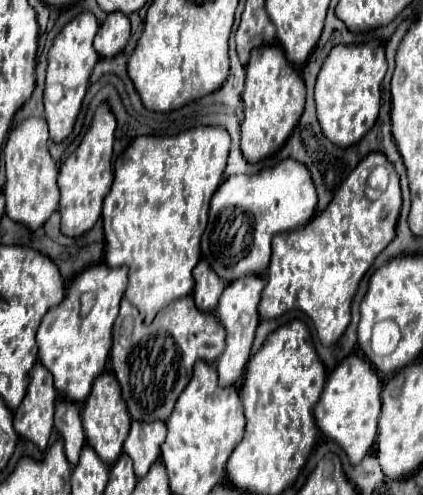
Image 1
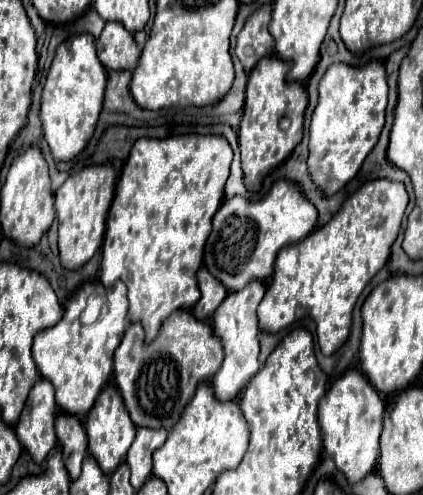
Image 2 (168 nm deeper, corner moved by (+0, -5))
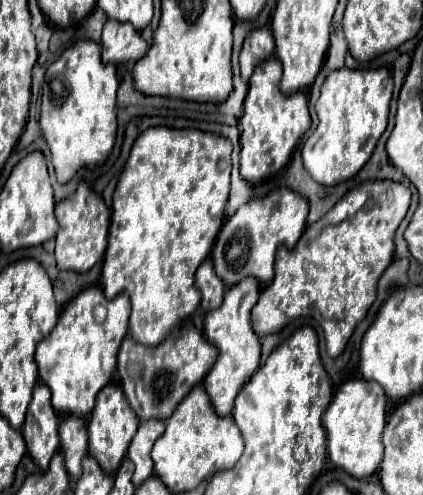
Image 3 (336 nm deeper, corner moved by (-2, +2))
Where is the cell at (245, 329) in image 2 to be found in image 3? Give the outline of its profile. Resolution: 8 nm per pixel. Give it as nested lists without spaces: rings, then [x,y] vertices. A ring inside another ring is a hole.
[[[246,277],[244,281],[226,291],[226,297],[218,309],[206,313],[204,317],[204,335],[218,347],[218,361],[206,375],[204,385],[210,401],[214,401],[214,409],[218,409],[218,415],[222,417],[232,411],[238,391],[260,365],[260,339],[250,325],[250,311],[256,305],[258,295],[260,281],[254,277]]]

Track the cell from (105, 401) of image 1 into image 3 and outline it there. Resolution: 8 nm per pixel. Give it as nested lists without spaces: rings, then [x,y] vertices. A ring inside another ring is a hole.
[[[116,383],[106,385],[98,397],[96,397],[96,407],[90,415],[88,421],[88,441],[90,441],[90,455],[102,465],[102,469],[106,469],[106,473],[116,473],[118,465],[122,463],[130,441],[134,439],[138,429],[138,419],[134,417],[130,405],[126,405],[126,397],[122,393],[122,387]]]

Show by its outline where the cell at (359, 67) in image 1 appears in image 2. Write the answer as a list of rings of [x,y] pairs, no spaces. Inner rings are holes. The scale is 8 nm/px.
[[[374,60],[360,68],[348,64],[332,64],[328,68],[320,82],[320,100],[312,116],[308,148],[308,172],[322,194],[332,196],[356,176],[384,128],[386,102],[388,84],[382,62]]]

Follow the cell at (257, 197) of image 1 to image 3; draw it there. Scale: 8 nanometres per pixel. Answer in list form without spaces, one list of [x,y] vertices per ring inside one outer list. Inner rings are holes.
[[[282,187],[278,191],[268,193],[266,197],[250,199],[234,215],[230,215],[218,233],[210,255],[214,269],[218,277],[222,277],[226,287],[236,285],[244,277],[256,277],[262,285],[270,283],[274,277],[276,247],[286,245],[288,249],[292,249],[296,245],[298,237],[306,227],[308,211],[310,211],[310,203],[304,195],[288,187]],[[278,199],[280,199],[280,207],[278,211],[274,211]]]

